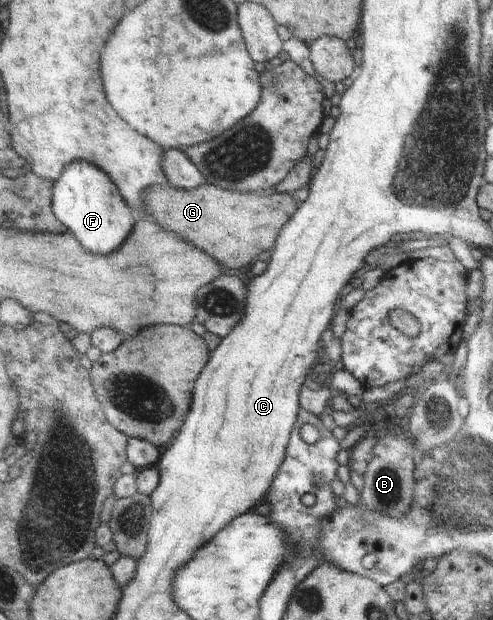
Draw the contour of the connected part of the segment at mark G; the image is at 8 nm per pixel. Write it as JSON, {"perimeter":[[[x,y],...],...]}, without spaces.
{"perimeter":[[[170,184],[150,188],[150,192],[146,192],[146,204],[150,214],[156,212],[156,222],[162,228],[172,228],[182,238],[190,240],[194,246],[214,256],[228,270],[248,266],[264,250],[272,248],[274,240],[278,238],[278,232],[296,210],[296,202],[288,194],[280,194],[280,192],[242,194],[242,192],[226,192],[222,188],[214,188],[206,184],[190,192],[178,190]]]}

